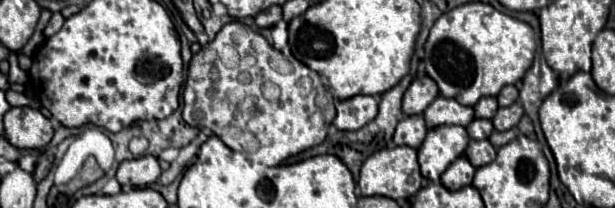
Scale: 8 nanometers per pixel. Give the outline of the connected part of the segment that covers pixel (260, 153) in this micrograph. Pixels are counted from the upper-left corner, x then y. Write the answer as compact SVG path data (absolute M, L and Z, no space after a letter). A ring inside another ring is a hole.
M229 22L229 24L225 24L219 32L217 32L217 36L207 44L207 48L203 48L203 50L199 50L193 58L191 58L191 62L189 62L189 68L187 68L187 80L185 80L185 84L183 84L183 120L189 124L189 126L195 126L195 128L209 128L217 138L221 138L231 150L237 150L237 152L241 152L241 154L245 154L251 162L259 162L259 164L265 164L265 166L277 166L277 164L281 164L283 160L287 160L289 156L295 156L295 154L299 154L299 152L303 152L303 150L309 150L309 148L313 148L313 146L317 146L317 144L321 144L323 140L325 140L325 136L327 136L327 130L329 130L329 126L331 126L331 122L333 122L333 118L335 118L335 104L333 104L333 98L327 94L327 88L325 88L325 84L321 82L321 78L315 74L315 72L311 72L303 62L299 62L297 58L293 58L293 56L283 56L279 50L275 50L259 32L255 32L255 30L251 30L247 24L243 24L243 22Z

